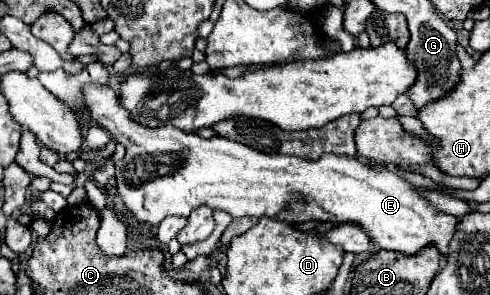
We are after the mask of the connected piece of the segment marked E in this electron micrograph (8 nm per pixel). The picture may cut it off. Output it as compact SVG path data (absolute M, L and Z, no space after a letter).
M87 83L83 89L83 111L103 127L117 143L127 151L125 157L115 165L117 195L123 199L125 207L141 223L159 225L169 215L187 217L193 209L205 205L213 211L227 211L231 217L271 217L285 223L353 223L363 229L369 241L377 249L389 249L403 255L417 255L423 247L437 247L441 255L449 255L449 241L453 239L459 217L439 211L427 197L417 193L417 187L407 179L389 169L373 169L349 155L325 153L319 159L305 159L297 155L265 155L253 147L245 147L231 139L211 137L203 139L197 133L185 133L177 127L143 127L131 119L131 113L121 105L119 95L111 87L101 87L101 83Z

